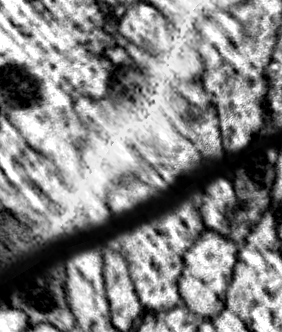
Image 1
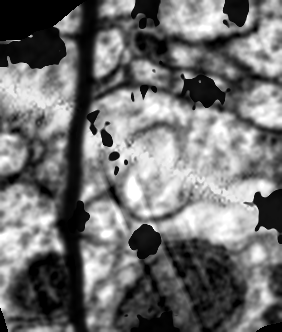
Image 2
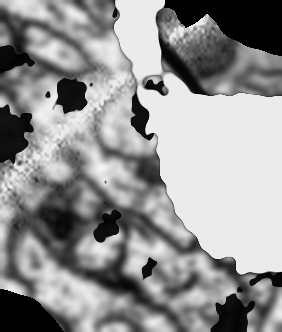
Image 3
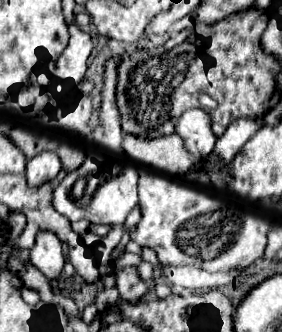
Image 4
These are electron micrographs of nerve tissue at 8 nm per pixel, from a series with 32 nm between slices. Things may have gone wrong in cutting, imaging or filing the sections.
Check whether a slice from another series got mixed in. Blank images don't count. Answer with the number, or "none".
4

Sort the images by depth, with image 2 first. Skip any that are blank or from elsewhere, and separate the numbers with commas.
2, 3, 1

